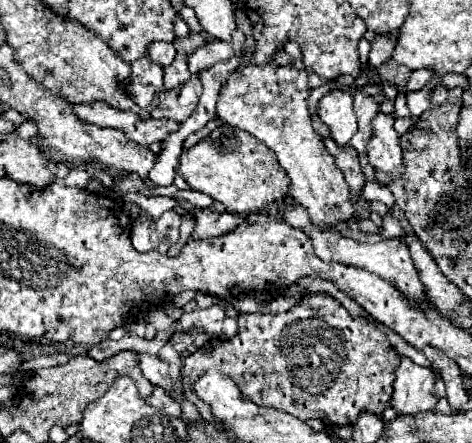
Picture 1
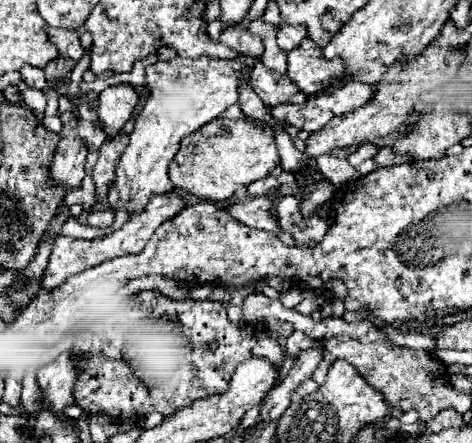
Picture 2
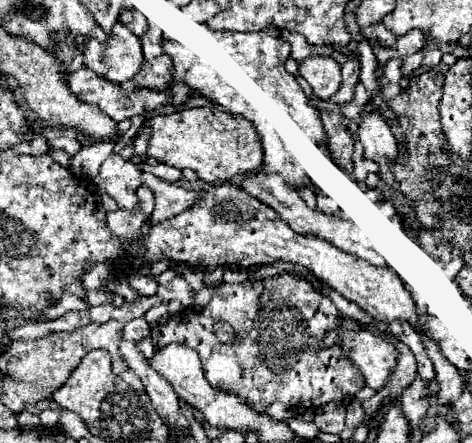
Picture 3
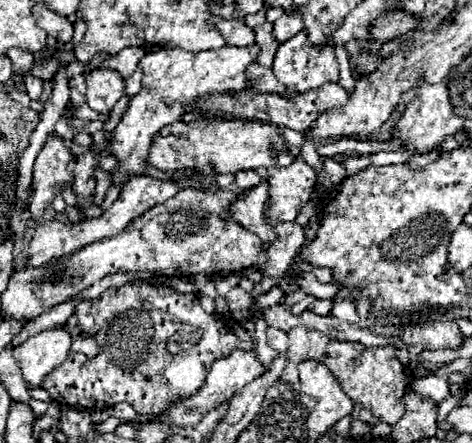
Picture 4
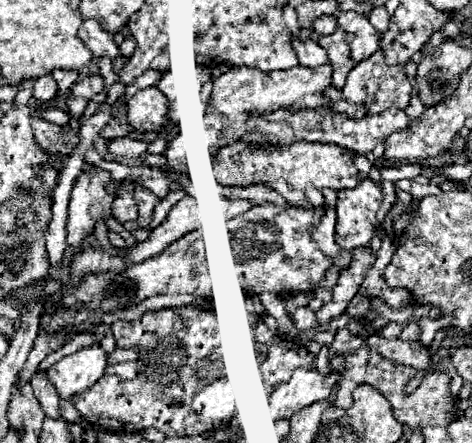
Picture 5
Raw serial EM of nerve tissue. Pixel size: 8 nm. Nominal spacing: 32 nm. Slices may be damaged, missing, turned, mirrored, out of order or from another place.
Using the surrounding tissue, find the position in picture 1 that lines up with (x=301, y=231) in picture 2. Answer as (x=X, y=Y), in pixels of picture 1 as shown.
(x=159, y=245)

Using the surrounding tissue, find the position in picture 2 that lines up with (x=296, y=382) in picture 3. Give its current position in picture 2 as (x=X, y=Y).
(x=135, y=394)

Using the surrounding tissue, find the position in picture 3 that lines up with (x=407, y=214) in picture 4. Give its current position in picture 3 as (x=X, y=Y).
(x=5, y=205)

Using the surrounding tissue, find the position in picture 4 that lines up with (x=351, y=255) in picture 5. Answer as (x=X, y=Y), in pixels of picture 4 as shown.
(x=278, y=234)

